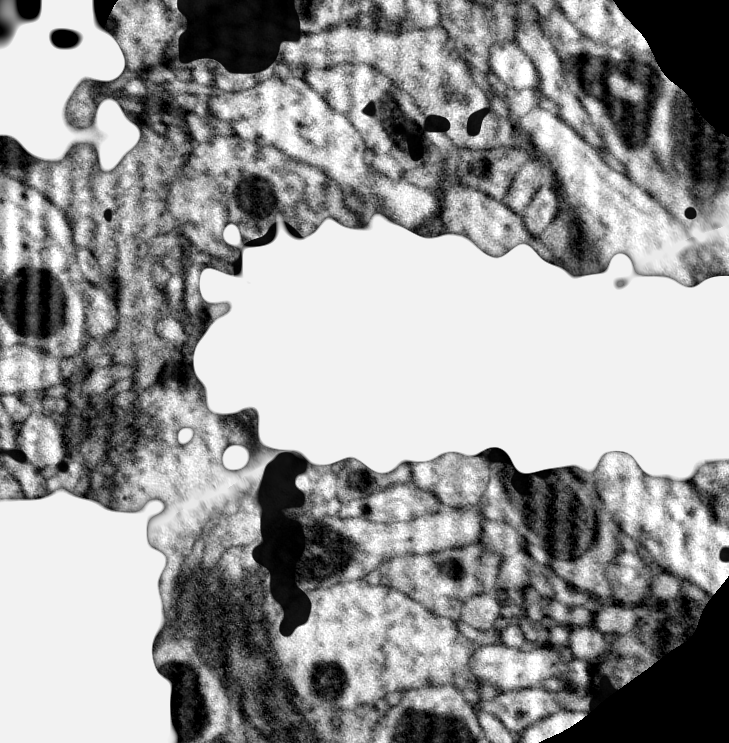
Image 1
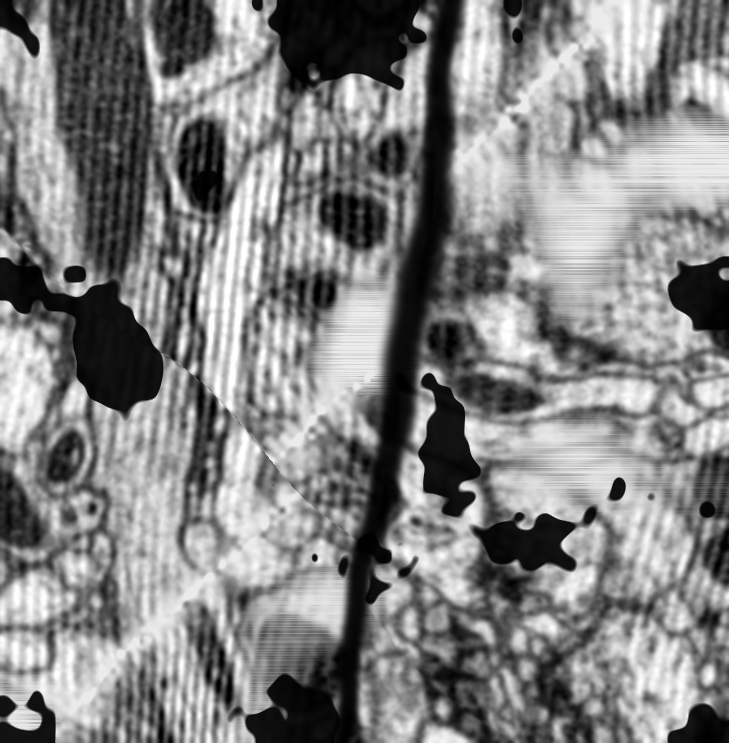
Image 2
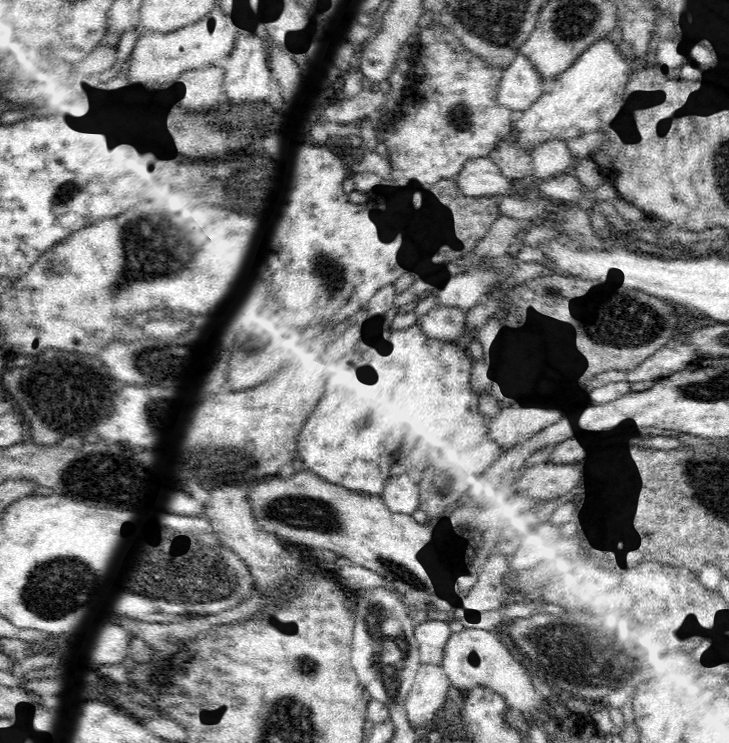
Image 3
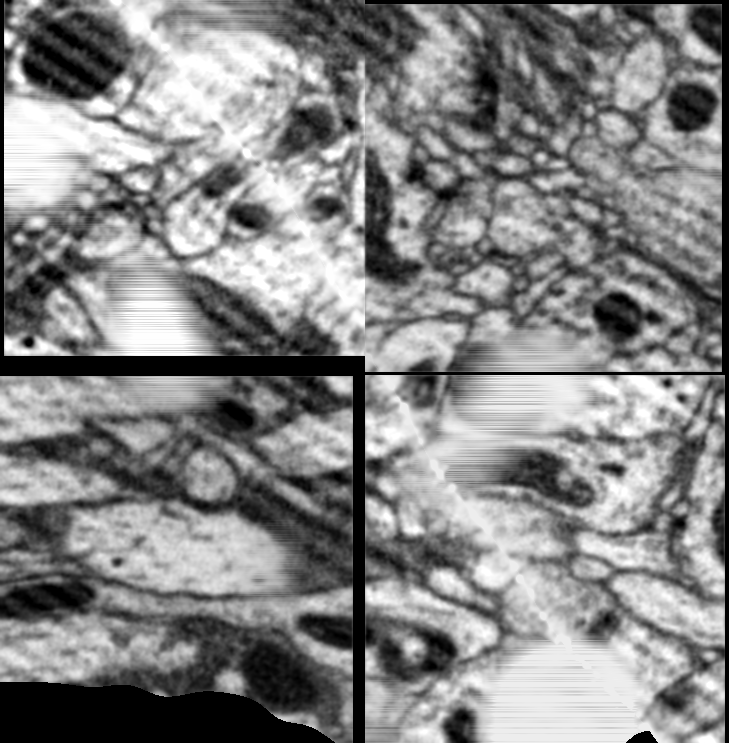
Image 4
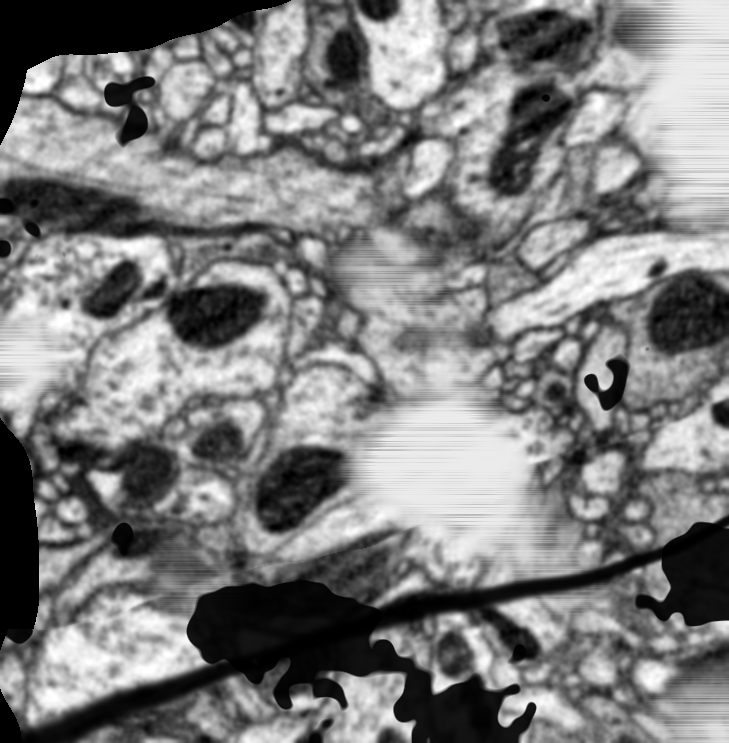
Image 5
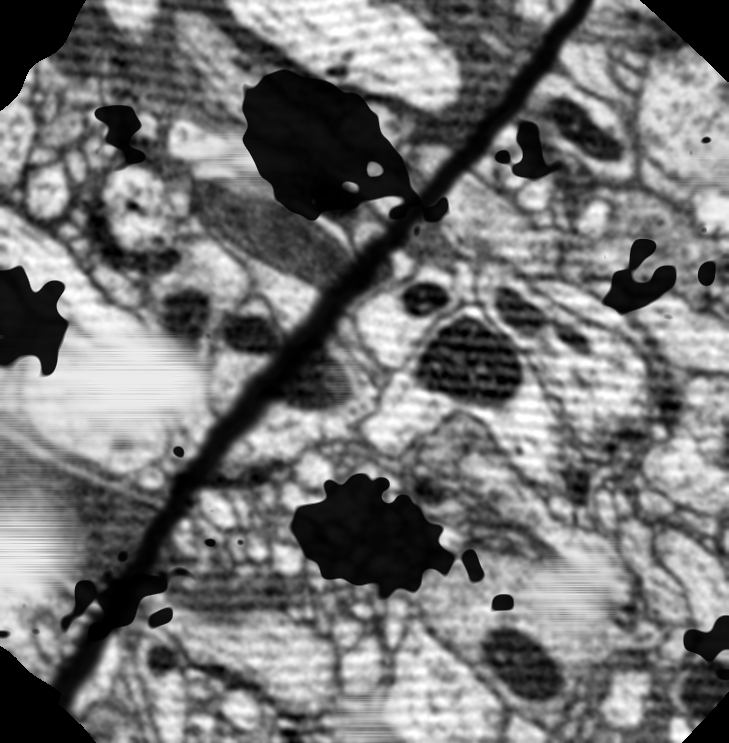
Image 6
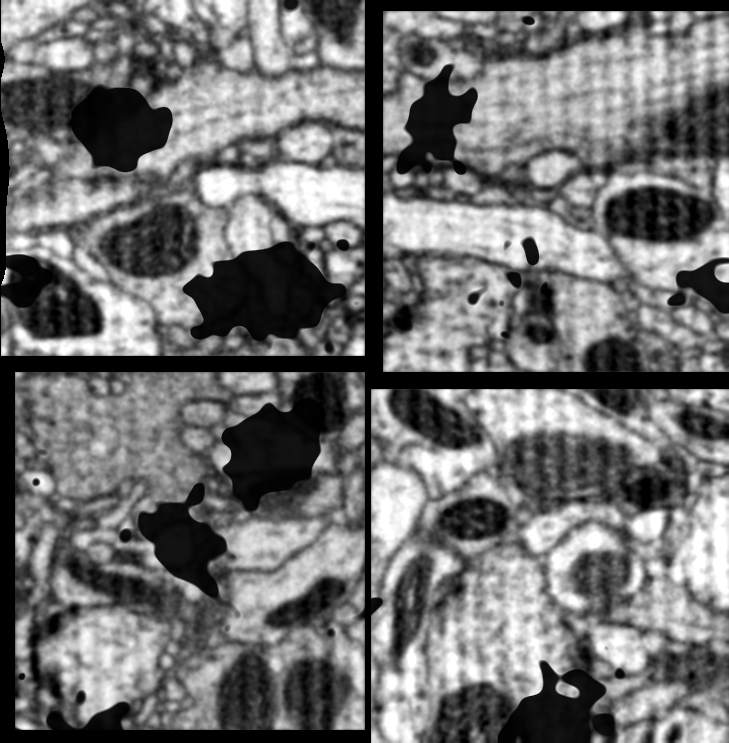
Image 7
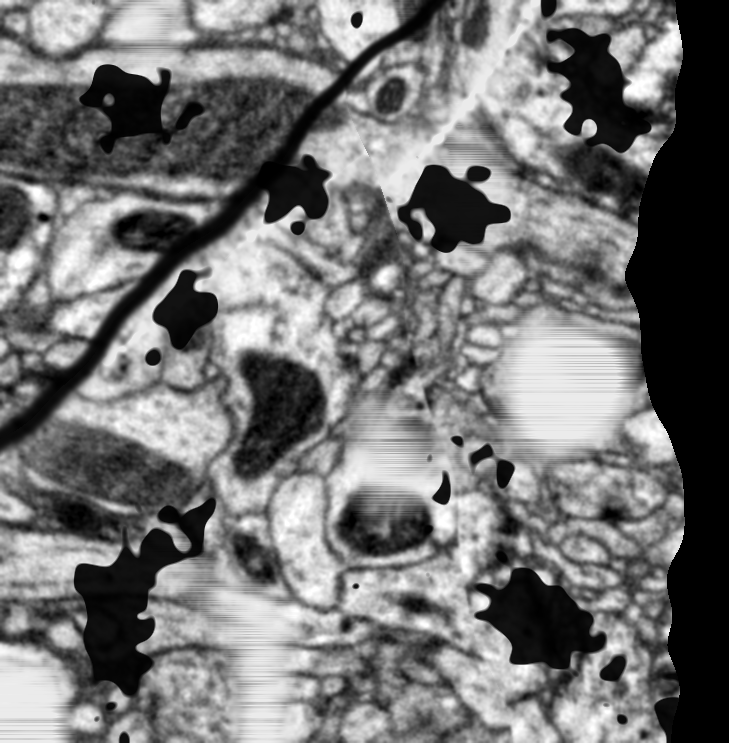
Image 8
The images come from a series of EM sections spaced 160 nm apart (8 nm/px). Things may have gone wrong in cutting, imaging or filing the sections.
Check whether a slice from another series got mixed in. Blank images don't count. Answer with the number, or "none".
none

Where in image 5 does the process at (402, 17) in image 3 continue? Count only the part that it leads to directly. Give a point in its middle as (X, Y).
(462, 53)

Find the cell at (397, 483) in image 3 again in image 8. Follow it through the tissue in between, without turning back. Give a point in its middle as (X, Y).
(297, 509)

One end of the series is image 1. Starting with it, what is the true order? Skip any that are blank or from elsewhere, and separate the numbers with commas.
1, 4, 6, 8, 2, 7, 5, 3

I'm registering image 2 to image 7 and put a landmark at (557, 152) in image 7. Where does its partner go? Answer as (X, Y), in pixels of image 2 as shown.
(155, 248)

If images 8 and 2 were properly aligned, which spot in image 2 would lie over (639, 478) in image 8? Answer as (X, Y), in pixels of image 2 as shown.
(373, 715)

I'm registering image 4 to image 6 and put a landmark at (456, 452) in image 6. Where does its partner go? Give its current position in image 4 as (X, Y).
(555, 314)

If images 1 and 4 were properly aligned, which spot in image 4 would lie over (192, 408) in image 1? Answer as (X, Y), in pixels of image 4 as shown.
(496, 131)

